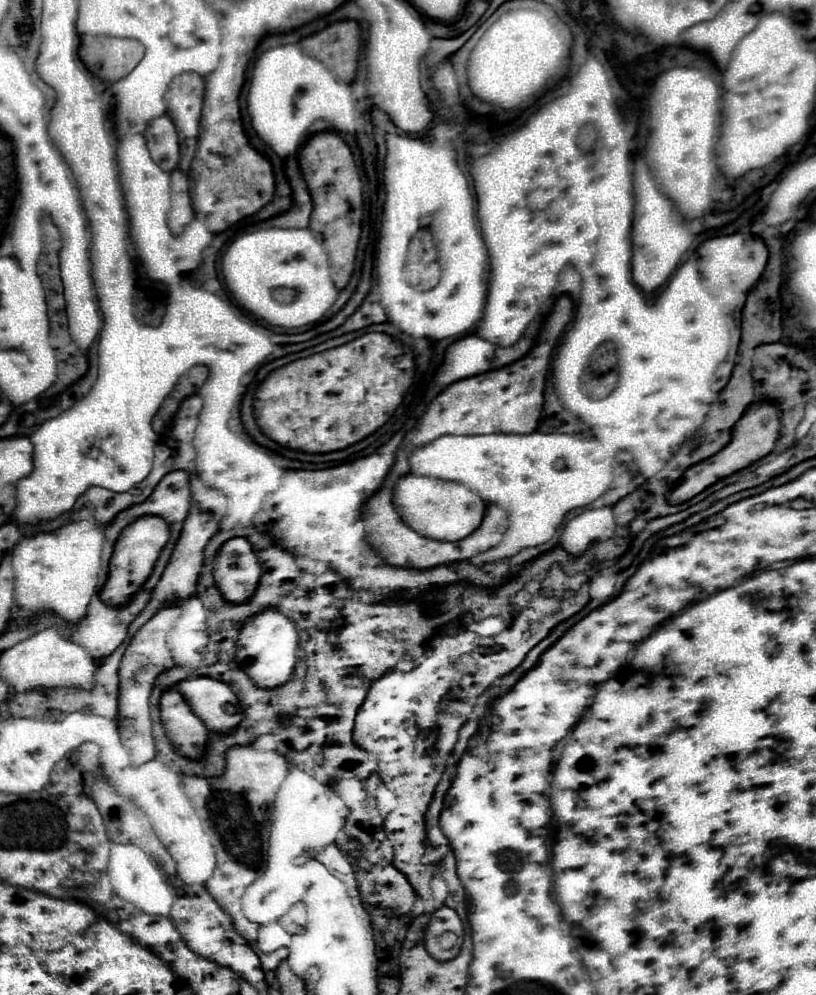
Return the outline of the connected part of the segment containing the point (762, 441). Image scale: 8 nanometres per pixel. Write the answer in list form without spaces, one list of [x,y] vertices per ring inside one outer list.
[[[755,402],[755,404],[751,404],[745,410],[743,418],[733,426],[733,438],[731,438],[731,442],[721,452],[717,452],[715,456],[711,456],[711,458],[707,458],[707,460],[703,460],[703,462],[699,462],[695,466],[691,466],[683,474],[683,480],[669,492],[667,502],[673,504],[673,506],[683,504],[683,502],[691,500],[693,496],[701,494],[705,488],[709,488],[717,480],[721,480],[721,478],[725,478],[729,474],[735,474],[735,472],[747,468],[749,464],[765,458],[773,450],[777,438],[779,438],[779,416],[777,416],[777,408],[773,404],[769,404],[769,402]]]

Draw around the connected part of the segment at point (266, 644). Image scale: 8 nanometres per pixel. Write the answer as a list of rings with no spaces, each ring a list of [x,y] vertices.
[[[269,608],[243,622],[243,628],[237,640],[235,660],[239,666],[243,666],[245,674],[257,686],[275,688],[275,686],[283,686],[291,678],[297,662],[297,650],[299,650],[299,644],[297,644],[295,626],[281,612]]]

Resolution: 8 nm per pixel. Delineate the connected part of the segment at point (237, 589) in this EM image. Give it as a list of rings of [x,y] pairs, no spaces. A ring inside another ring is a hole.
[[[231,538],[217,552],[213,566],[215,586],[227,602],[247,602],[255,594],[261,568],[247,538]]]

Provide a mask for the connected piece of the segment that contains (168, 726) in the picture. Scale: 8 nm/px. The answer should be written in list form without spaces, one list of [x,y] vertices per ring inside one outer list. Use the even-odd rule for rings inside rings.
[[[177,690],[163,692],[161,722],[167,738],[171,738],[171,744],[179,750],[179,756],[203,758],[203,746],[207,746],[209,732]]]

